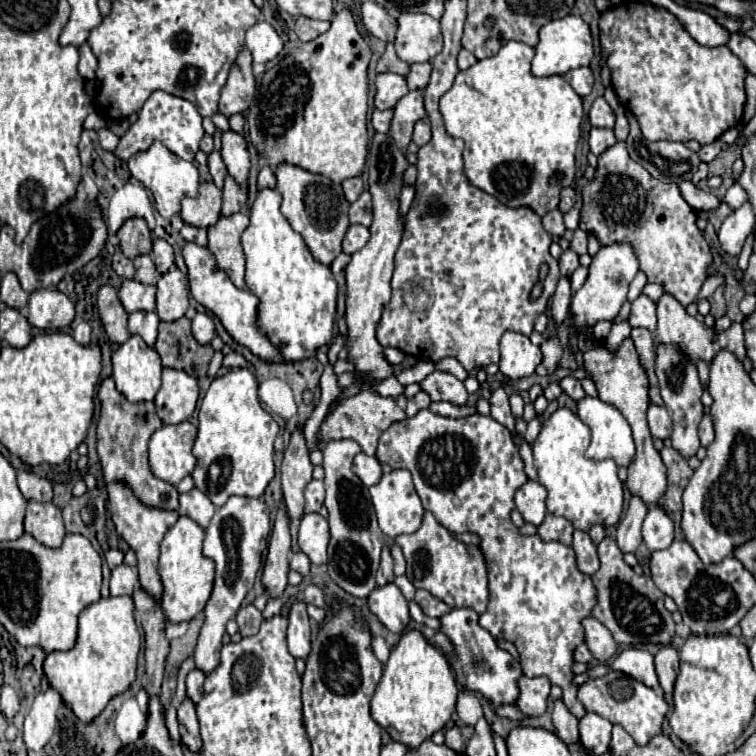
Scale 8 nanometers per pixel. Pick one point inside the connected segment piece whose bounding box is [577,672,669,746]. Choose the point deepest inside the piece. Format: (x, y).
(621, 700)

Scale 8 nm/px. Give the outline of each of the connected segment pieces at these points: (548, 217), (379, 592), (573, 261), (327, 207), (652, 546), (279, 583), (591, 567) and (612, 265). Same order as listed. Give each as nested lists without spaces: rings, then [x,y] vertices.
[[[551,210],[543,216],[543,228],[553,236],[553,238],[561,238],[565,232],[565,224],[563,224],[563,214],[559,210]]]
[[[387,582],[383,586],[377,586],[369,598],[369,610],[391,630],[391,632],[403,632],[403,628],[409,622],[409,606],[407,600],[403,598],[401,590],[393,584]]]
[[[567,248],[567,250],[561,254],[561,258],[559,258],[561,276],[571,276],[577,266],[579,266],[579,256],[577,256],[577,252],[573,252],[571,248]]]
[[[281,164],[275,176],[277,176],[277,190],[283,196],[281,204],[283,216],[289,220],[291,228],[303,236],[315,260],[329,266],[341,254],[341,242],[349,228],[349,218],[347,218],[349,202],[345,200],[341,186],[333,184],[329,178],[321,174],[311,174],[293,164]]]
[[[651,506],[643,520],[643,542],[651,552],[669,548],[673,542],[673,520],[659,506]]]
[[[281,506],[277,508],[275,524],[269,538],[269,554],[267,554],[267,560],[263,566],[263,578],[261,578],[273,598],[277,598],[287,586],[289,548],[291,548],[289,516],[287,516],[287,510]]]
[[[575,530],[575,534],[573,534],[573,550],[577,554],[577,568],[583,574],[593,576],[599,570],[599,558],[597,558],[597,546],[591,542],[587,532]]]
[[[613,242],[613,244],[601,246],[601,250],[593,256],[585,284],[571,298],[571,312],[573,312],[575,328],[579,330],[583,326],[593,326],[599,320],[611,322],[619,314],[619,308],[627,298],[629,284],[631,284],[631,280],[635,278],[637,272],[639,272],[639,258],[637,258],[631,244]]]

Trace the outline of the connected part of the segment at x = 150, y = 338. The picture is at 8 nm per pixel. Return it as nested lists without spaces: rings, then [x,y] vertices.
[[[137,310],[137,312],[129,314],[129,332],[131,334],[139,334],[149,346],[155,344],[157,326],[159,326],[159,318],[157,318],[155,312]]]

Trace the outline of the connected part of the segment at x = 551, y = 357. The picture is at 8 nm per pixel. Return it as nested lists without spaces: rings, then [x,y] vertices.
[[[545,340],[545,344],[541,344],[541,352],[543,352],[543,360],[541,364],[537,366],[537,374],[551,374],[555,372],[557,364],[559,364],[559,358],[561,358],[561,348],[559,348],[559,342],[557,340]]]

